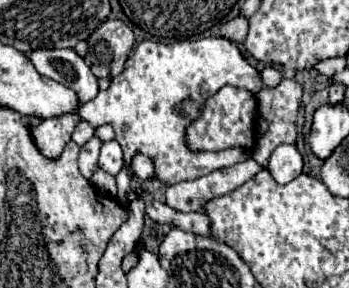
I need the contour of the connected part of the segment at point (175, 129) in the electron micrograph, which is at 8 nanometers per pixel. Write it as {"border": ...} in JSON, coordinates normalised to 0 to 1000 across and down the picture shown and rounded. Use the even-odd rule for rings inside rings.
{"border":[[[642,128],[564,139],[504,135],[487,156],[453,142],[407,142],[367,198],[355,247],[321,274],[321,295],[229,372],[229,406],[269,448],[309,427],[332,455],[332,490],[372,573],[390,531],[436,552],[447,615],[476,642],[556,628],[613,587],[659,580],[711,552],[699,517],[648,517],[619,531],[556,531],[533,510],[527,448],[573,399],[585,351],[642,295],[716,309],[728,330],[751,309],[745,253],[693,198],[688,170]]]}

